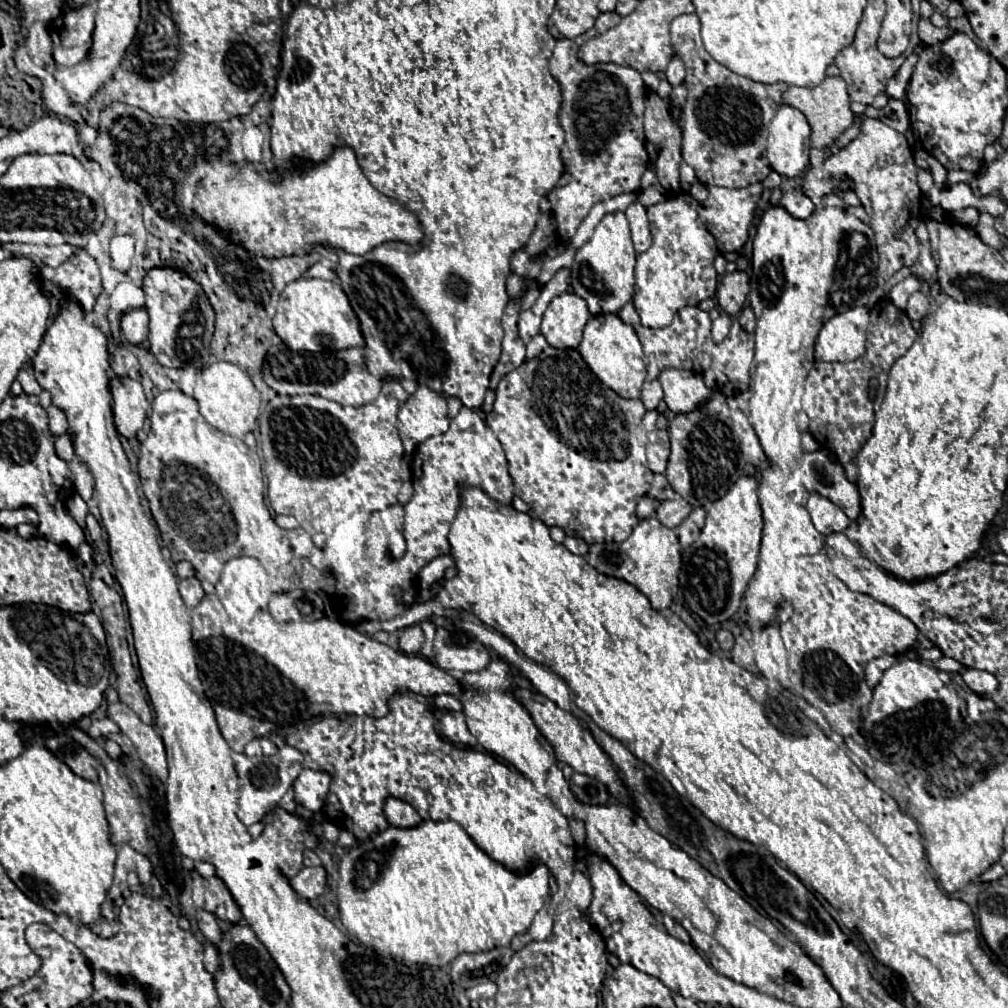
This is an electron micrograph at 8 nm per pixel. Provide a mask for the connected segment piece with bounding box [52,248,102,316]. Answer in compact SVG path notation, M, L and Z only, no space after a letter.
M76 250L64 264L56 268L52 286L58 290L68 290L68 294L78 302L80 312L86 316L92 312L96 298L102 292L96 260L86 250Z

